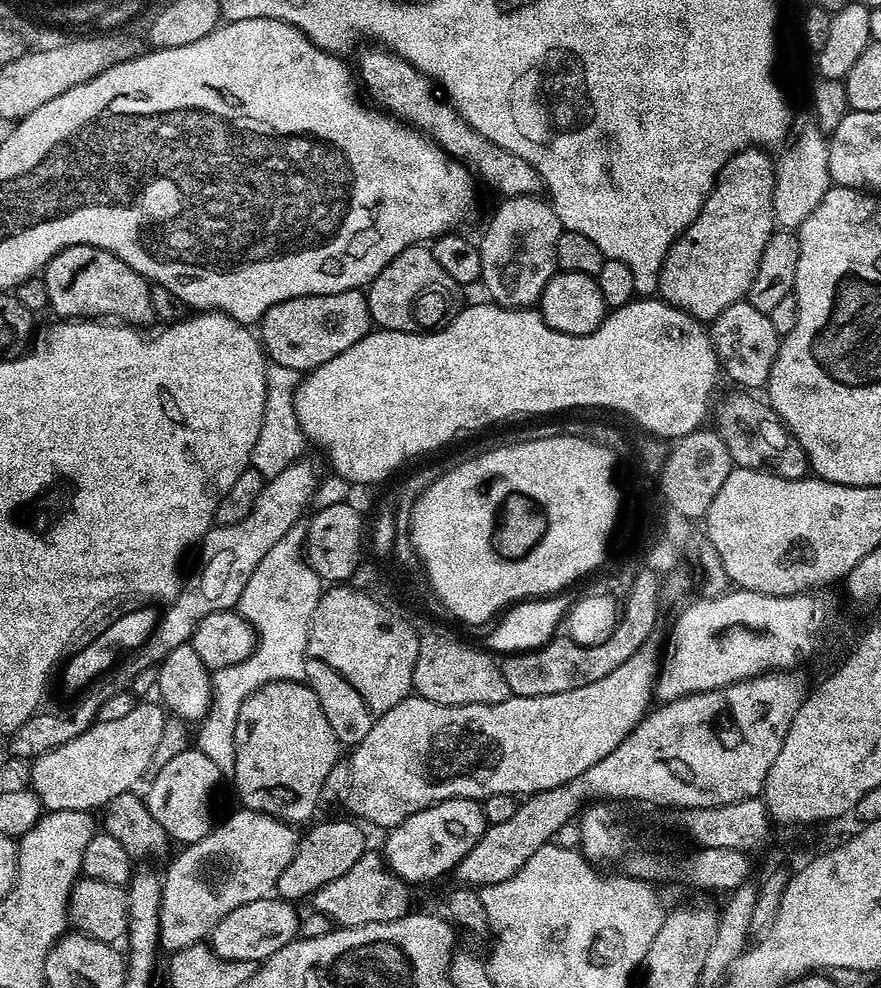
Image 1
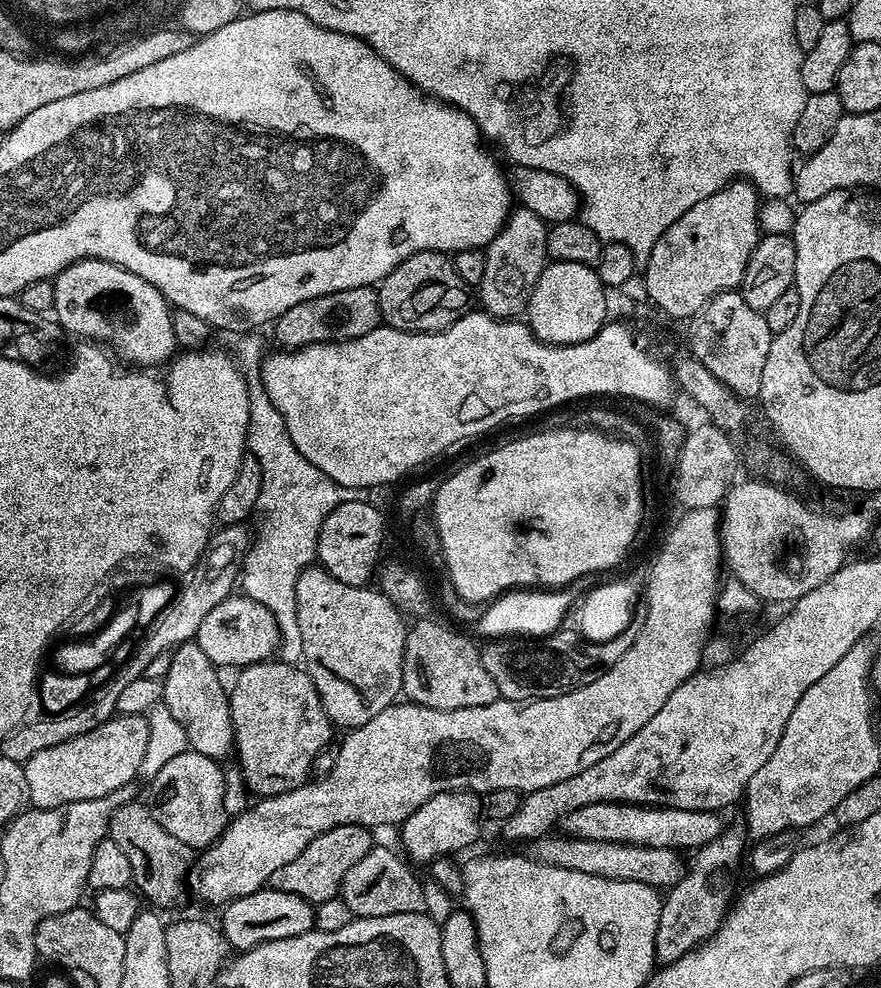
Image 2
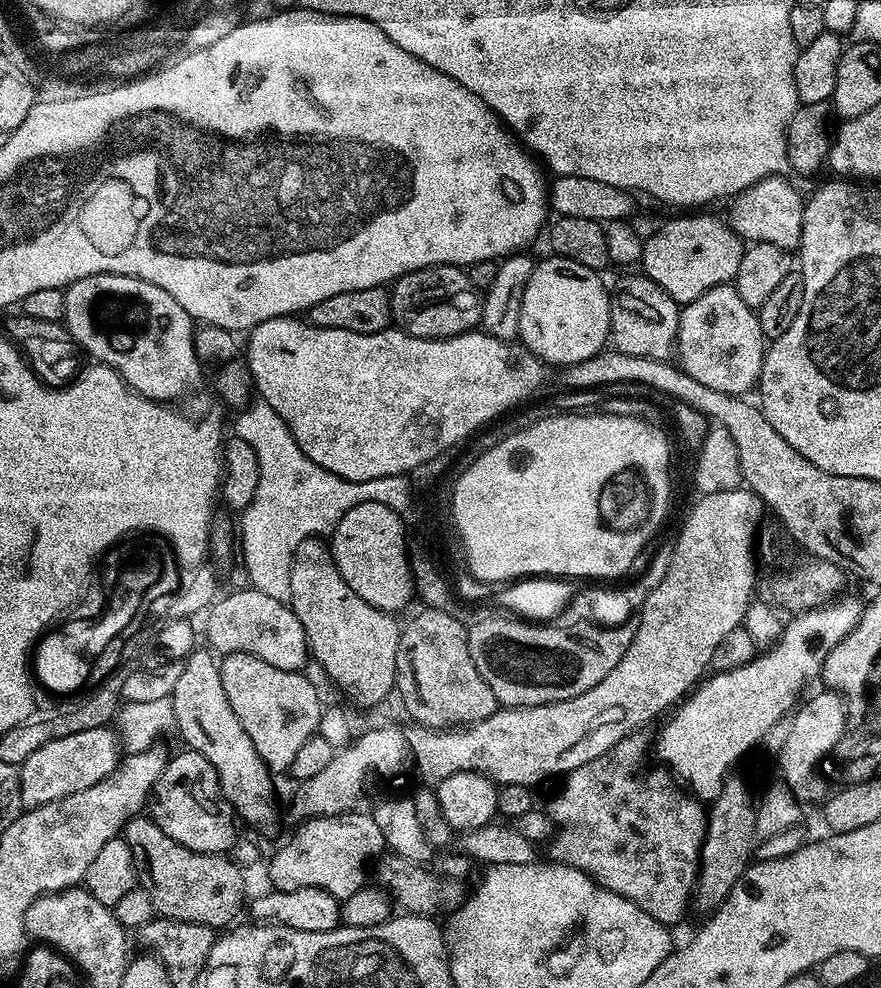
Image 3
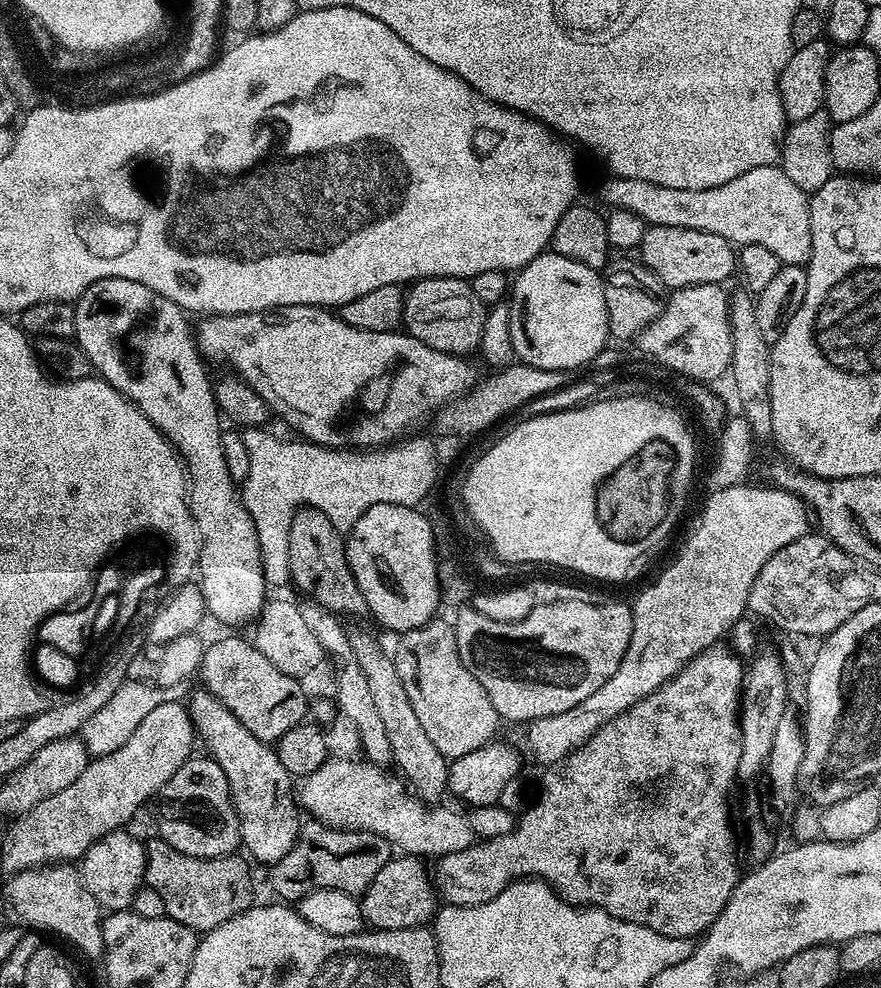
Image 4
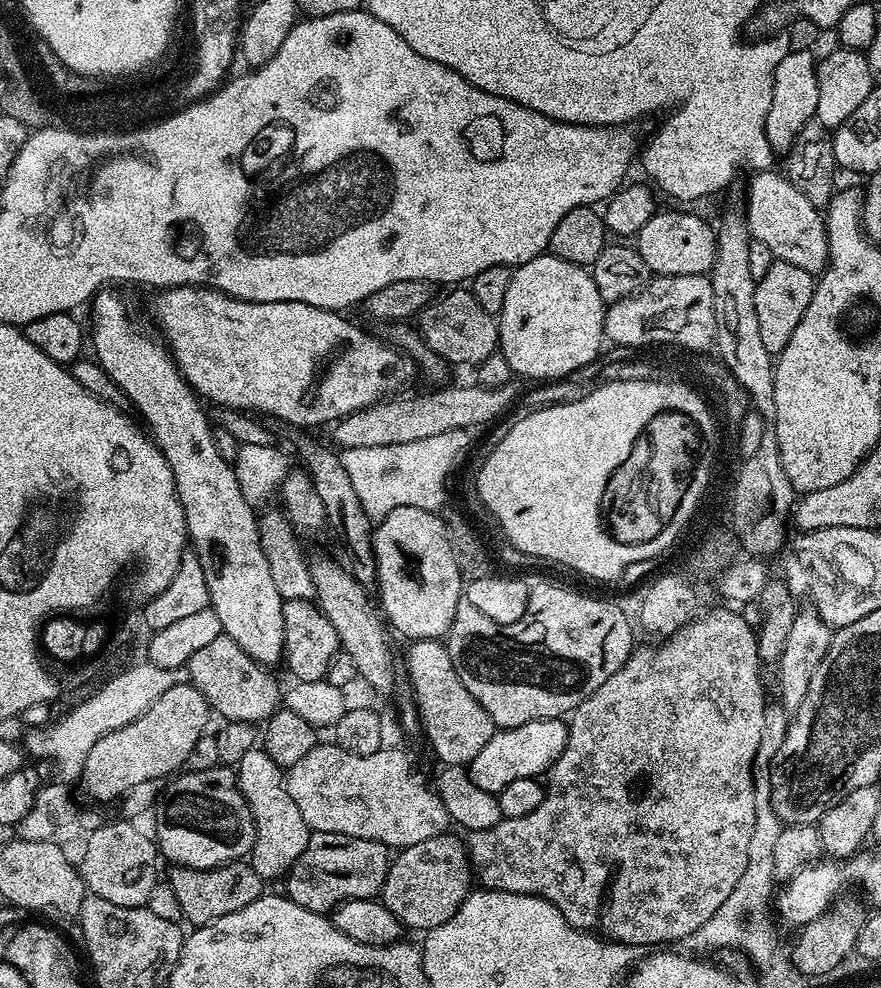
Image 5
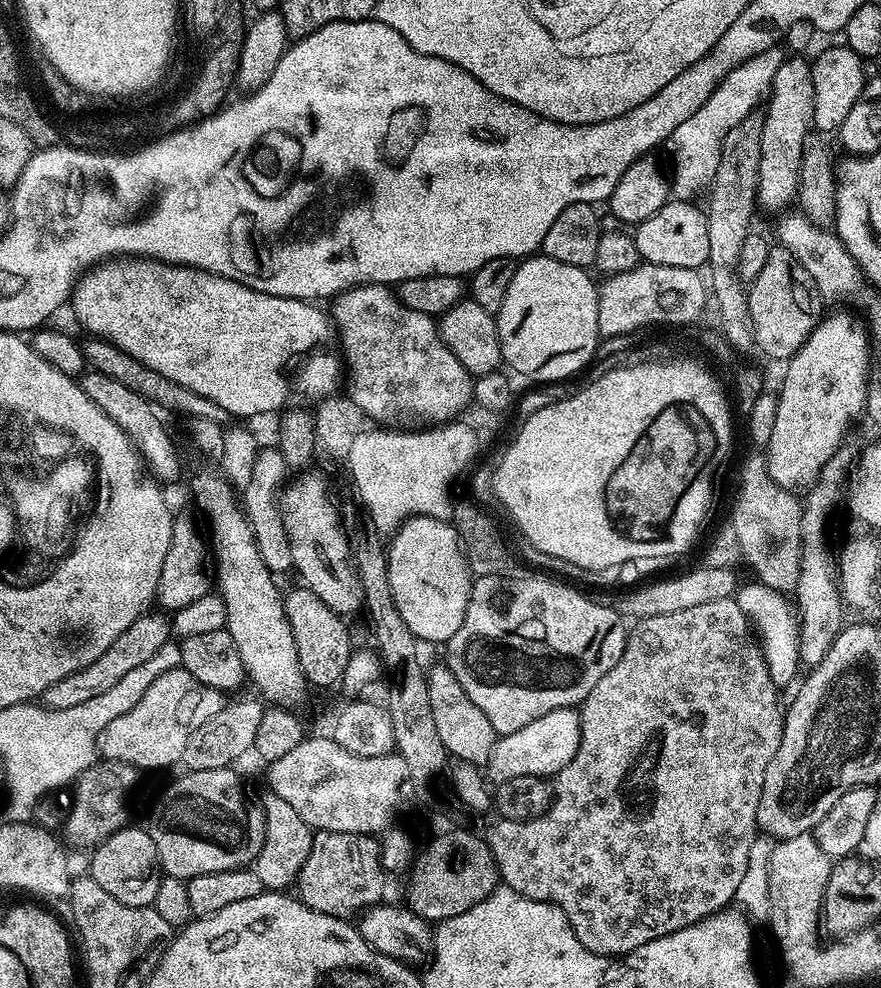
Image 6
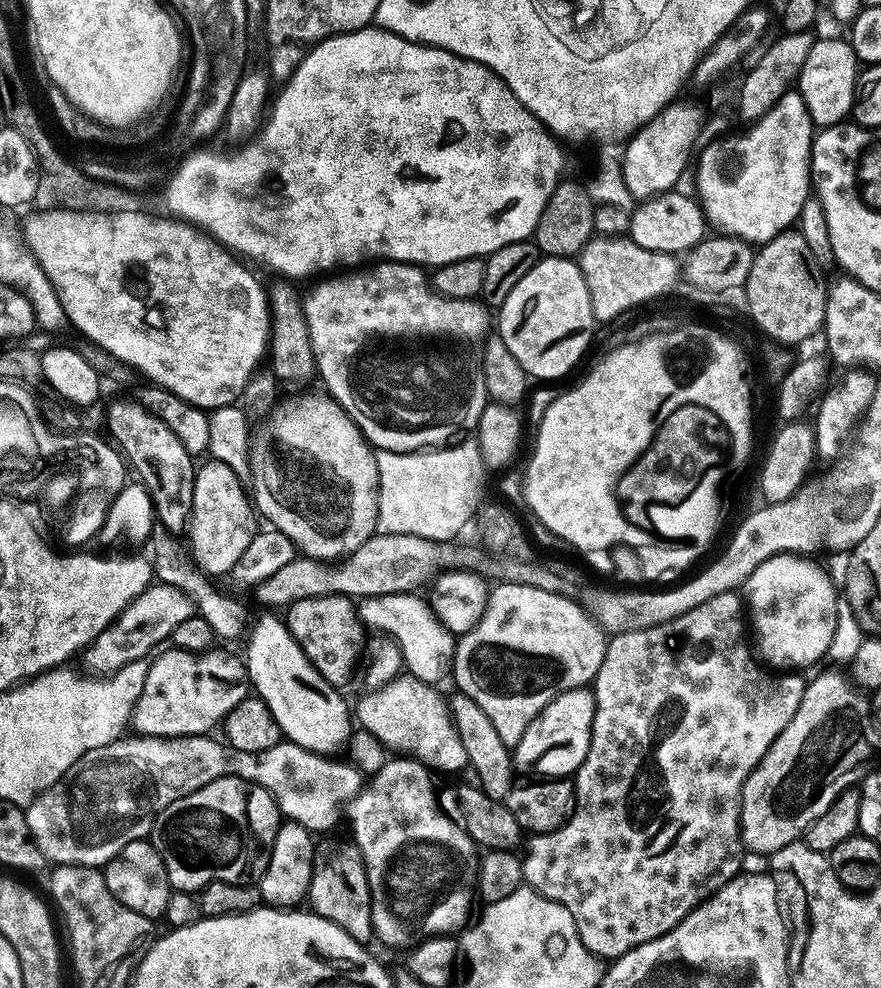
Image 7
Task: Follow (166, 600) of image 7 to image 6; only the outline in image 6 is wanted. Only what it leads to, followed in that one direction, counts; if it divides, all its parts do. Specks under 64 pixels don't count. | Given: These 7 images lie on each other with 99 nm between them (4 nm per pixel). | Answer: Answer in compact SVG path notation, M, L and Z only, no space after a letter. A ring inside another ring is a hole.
M152 610L140 616L126 631L118 634L118 638L114 638L114 644L110 646L110 650L106 650L106 654L102 654L102 658L94 658L94 662L90 662L90 666L86 666L74 674L66 674L66 678L58 678L58 682L54 682L54 686L46 686L42 697L44 707L68 710L70 706L82 706L82 702L90 702L90 698L98 698L98 694L110 690L110 686L114 686L114 682L122 682L122 677L130 674L130 670L135 670L137 666L142 666L142 662L157 659L163 653L160 651L164 648L164 644L160 640L170 636L169 617L167 615L159 616L159 614L164 615L159 611Z

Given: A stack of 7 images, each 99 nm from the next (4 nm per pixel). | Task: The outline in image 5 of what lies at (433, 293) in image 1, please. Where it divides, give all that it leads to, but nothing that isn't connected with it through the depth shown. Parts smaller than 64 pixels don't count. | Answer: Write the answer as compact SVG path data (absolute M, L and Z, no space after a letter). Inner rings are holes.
M456 286L439 298L432 301L418 317L419 335L423 343L427 344L437 356L443 358L449 365L469 364L475 366L481 364L486 358L490 358L498 351L500 342L500 330L497 317L486 314L474 294L464 286Z

